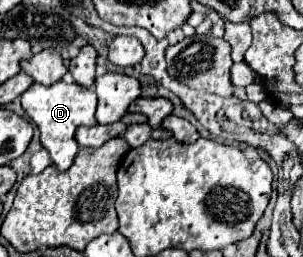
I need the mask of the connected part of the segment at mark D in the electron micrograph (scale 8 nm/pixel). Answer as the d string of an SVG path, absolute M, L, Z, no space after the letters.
M63 80L51 84L51 86L39 86L33 84L23 96L21 106L25 114L37 124L41 132L41 144L49 152L51 162L57 166L57 170L67 170L73 164L73 158L79 150L75 142L75 130L79 126L95 126L95 108L97 108L97 96L91 88L83 88L79 84L65 84Z

